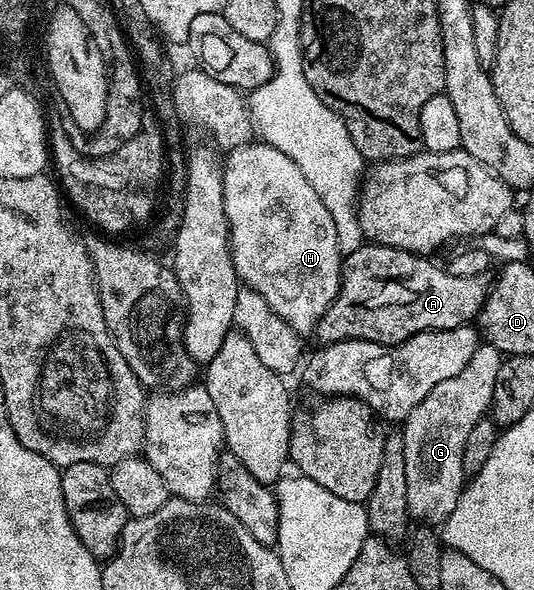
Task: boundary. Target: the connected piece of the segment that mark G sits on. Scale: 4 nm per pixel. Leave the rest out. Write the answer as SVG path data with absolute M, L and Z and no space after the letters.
M478 344L475 355L471 355L471 363L459 371L459 375L451 375L451 379L443 379L411 411L411 415L403 422L403 467L407 470L407 507L410 518L417 523L428 523L440 526L455 511L455 503L459 503L461 490L467 484L467 475L463 471L463 447L466 446L467 435L479 421L490 412L495 391L495 375L499 375L499 367L503 354L494 345Z

